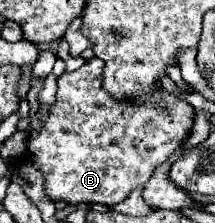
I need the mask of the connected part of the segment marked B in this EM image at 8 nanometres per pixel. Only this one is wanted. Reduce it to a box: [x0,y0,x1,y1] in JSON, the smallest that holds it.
[30,57,192,205]

